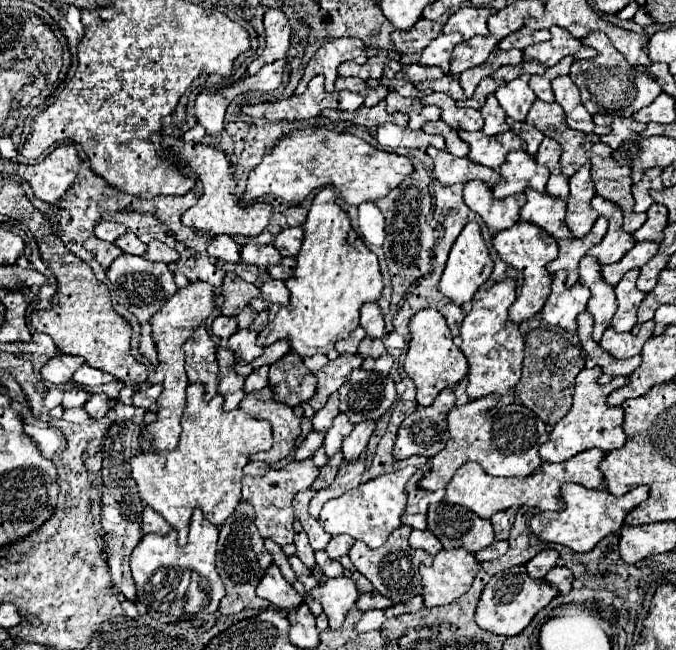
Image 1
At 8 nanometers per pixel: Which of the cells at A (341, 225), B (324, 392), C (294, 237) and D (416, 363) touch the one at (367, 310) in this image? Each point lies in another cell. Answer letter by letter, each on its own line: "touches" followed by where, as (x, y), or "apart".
A: touches (361, 306)
B: apart
C: apart
D: apart

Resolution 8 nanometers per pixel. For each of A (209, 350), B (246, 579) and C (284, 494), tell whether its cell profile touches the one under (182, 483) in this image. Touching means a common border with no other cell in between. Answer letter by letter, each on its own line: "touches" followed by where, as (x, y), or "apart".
A: touches (204, 390)
B: touches (229, 514)
C: touches (242, 480)

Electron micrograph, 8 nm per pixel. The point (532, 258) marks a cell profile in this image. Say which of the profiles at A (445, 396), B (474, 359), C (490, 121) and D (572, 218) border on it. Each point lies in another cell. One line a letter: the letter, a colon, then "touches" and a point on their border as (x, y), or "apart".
A: apart
B: touches (509, 308)
C: apart
D: apart

